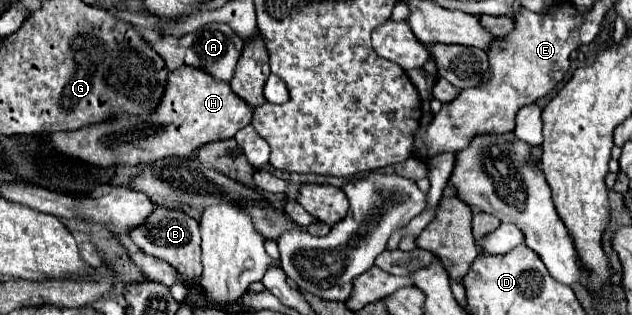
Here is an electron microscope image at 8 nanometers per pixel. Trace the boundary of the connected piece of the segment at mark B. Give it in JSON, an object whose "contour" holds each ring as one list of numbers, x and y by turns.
{"contour":[[158,207,140,227,136,227,136,231,134,229,130,231,130,237,146,255,166,261,170,267,174,267,180,279,192,281,192,279,200,277,200,273,202,273,200,229,198,229,198,221,188,217,184,211]]}

